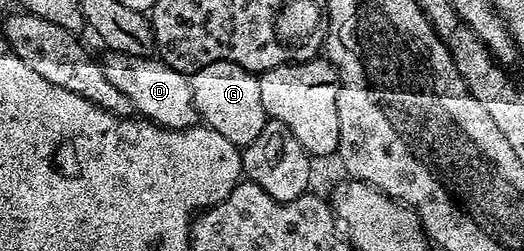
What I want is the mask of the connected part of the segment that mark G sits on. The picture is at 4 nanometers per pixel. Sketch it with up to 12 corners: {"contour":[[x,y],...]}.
{"contour":[[233,62],[191,75],[203,125],[241,148],[270,120],[259,77]]}

